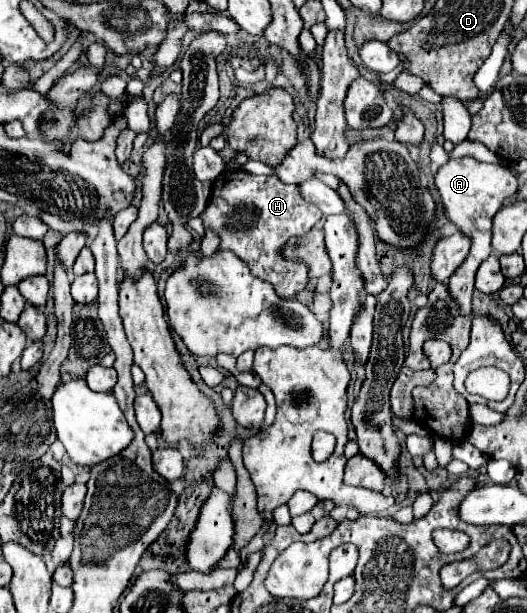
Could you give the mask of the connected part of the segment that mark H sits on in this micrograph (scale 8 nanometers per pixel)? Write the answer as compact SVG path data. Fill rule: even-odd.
M225 169L213 183L211 203L201 217L205 227L221 235L219 247L247 261L251 273L271 283L279 297L291 299L307 287L309 267L303 261L287 259L283 249L291 237L303 237L323 213L303 199L299 185L285 185L277 177L257 177L241 169Z

